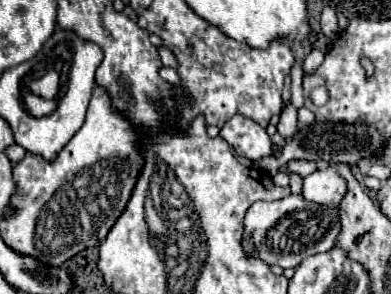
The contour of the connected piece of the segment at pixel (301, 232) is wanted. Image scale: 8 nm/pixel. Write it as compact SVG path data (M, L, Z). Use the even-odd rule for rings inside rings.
M290 194L276 202L254 202L244 218L246 238L242 244L248 254L256 254L270 266L278 264L282 268L296 268L304 258L328 252L336 246L340 234L340 212L338 208L318 206L314 202L306 202L302 194Z

